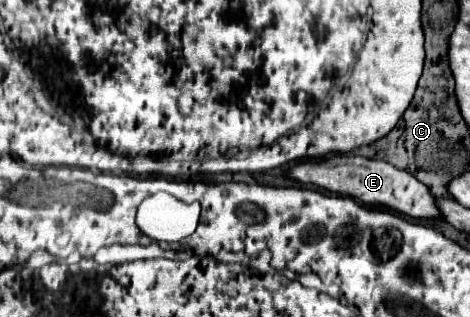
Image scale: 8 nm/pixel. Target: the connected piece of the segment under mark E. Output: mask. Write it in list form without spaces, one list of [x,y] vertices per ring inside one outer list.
[[[335,155],[321,163],[299,163],[289,175],[301,183],[315,183],[333,193],[343,193],[359,199],[365,205],[385,205],[393,211],[399,211],[413,219],[433,219],[441,217],[437,213],[437,205],[433,205],[433,193],[427,185],[417,181],[409,171],[397,169],[385,161],[373,161],[353,155]]]

